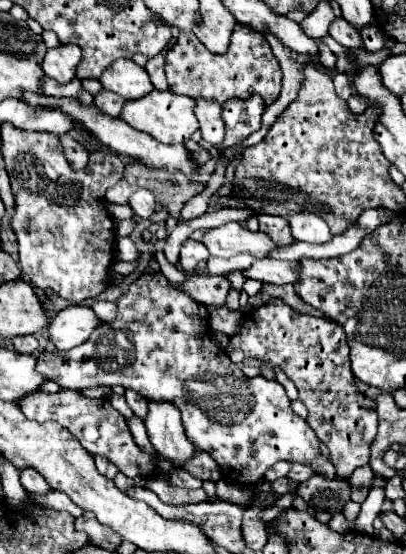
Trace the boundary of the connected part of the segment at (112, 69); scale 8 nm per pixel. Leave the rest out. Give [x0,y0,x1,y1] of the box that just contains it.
[99,59,155,101]

